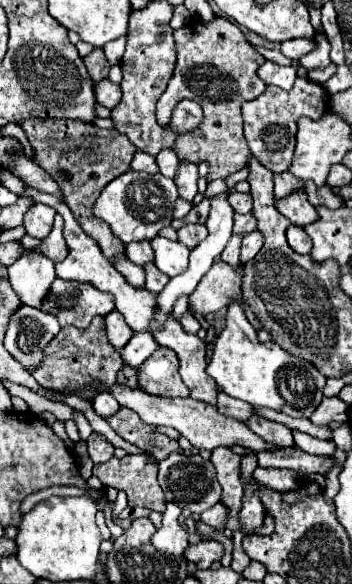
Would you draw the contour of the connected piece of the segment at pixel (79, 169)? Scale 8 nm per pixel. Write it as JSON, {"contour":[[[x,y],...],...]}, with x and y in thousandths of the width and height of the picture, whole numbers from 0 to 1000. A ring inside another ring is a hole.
{"contour":[[[80,204],[80,207],[63,207],[57,217],[68,221],[74,238],[91,248],[97,279],[148,300],[148,307],[165,313],[165,320],[182,334],[182,348],[199,354],[199,361],[210,365],[210,372],[227,382],[227,389],[239,392],[239,399],[256,402],[261,409],[273,409],[284,426],[295,430],[295,437],[307,437],[307,443],[324,447],[324,440],[335,433],[352,433],[352,416],[341,416],[341,409],[330,409],[318,402],[307,382],[295,382],[290,375],[261,368],[261,351],[278,341],[284,327],[318,307],[330,307],[335,300],[347,300],[369,289],[369,276],[386,262],[386,252],[375,252],[375,245],[364,245],[364,235],[341,231],[324,221],[318,224],[278,221],[273,214],[233,211],[233,207]]]}

